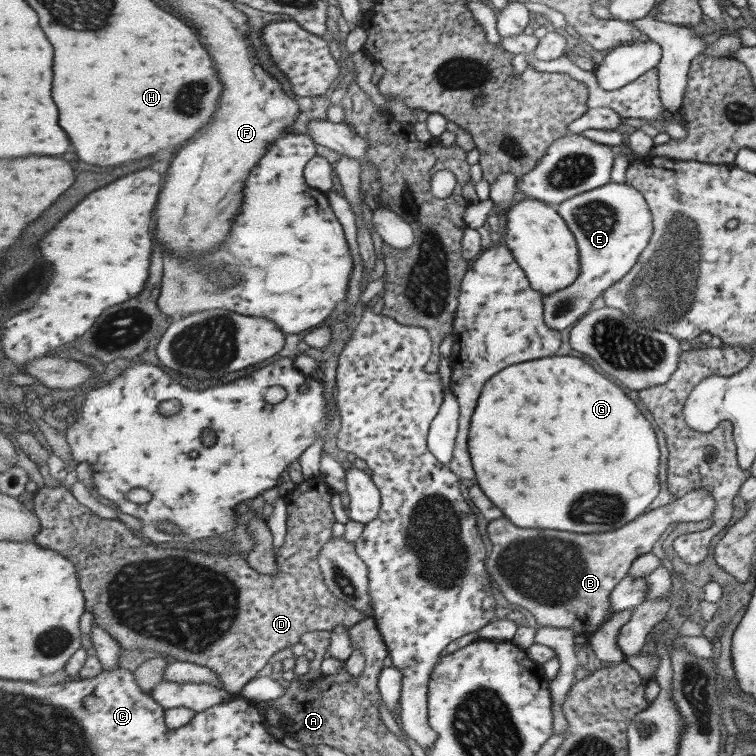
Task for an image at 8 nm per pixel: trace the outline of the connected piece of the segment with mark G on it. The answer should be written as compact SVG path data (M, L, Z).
M553 356L535 362L515 364L507 370L501 370L495 378L491 378L491 382L487 382L487 390L483 390L483 398L479 400L479 410L475 410L475 422L471 422L471 456L475 458L477 484L497 506L503 508L504 516L521 528L549 528L549 530L569 530L583 534L619 530L621 526L647 513L647 508L661 490L659 486L661 450L651 422L615 382L607 380L593 366L589 366L587 362L575 356Z

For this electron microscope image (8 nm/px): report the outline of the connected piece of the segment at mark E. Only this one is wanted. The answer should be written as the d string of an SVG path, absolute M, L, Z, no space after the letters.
M614 180L610 183L579 194L555 207L578 239L583 266L573 285L551 293L550 296L544 295L545 319L547 326L552 329L565 330L579 322L605 290L609 290L631 272L653 238L653 214L646 197L629 184Z

